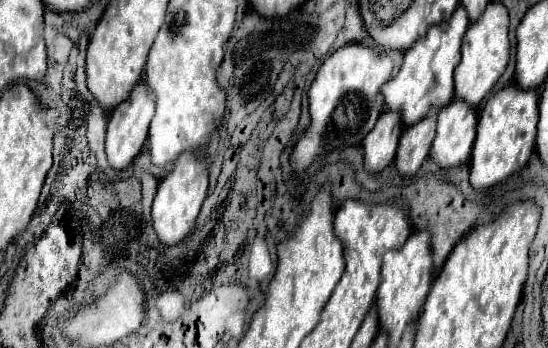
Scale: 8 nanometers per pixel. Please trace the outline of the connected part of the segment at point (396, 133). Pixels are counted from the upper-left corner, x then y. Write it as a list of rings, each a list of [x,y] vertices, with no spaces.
[[[385,111],[371,133],[363,139],[363,153],[365,153],[365,169],[369,173],[383,171],[395,157],[395,149],[399,137],[403,133],[403,125],[399,121],[399,113]]]

